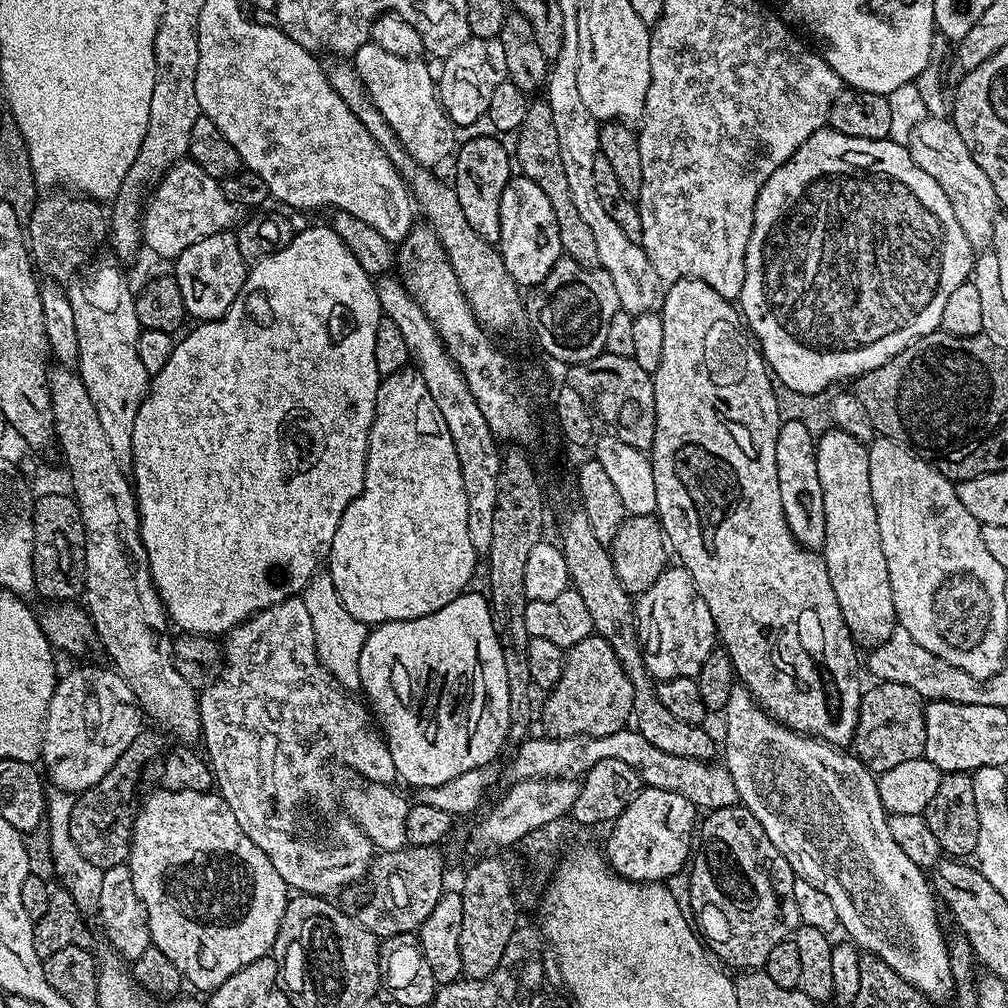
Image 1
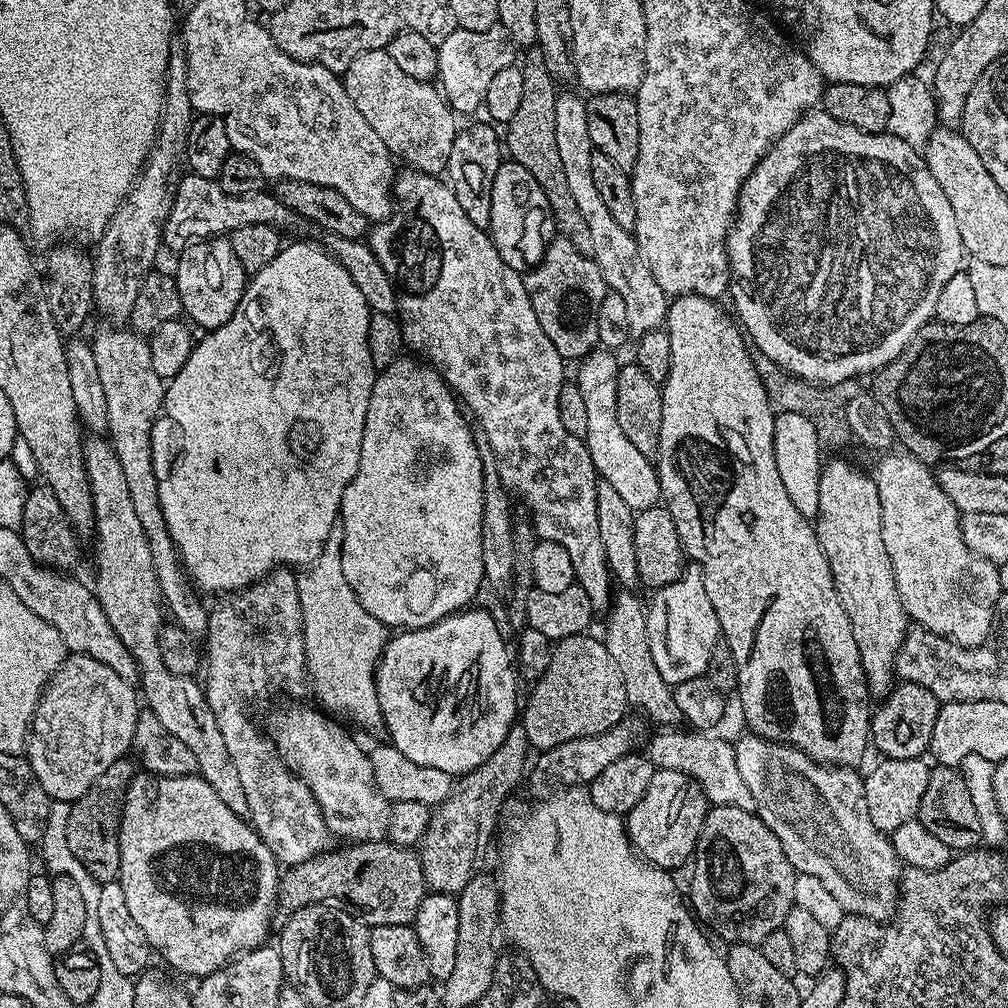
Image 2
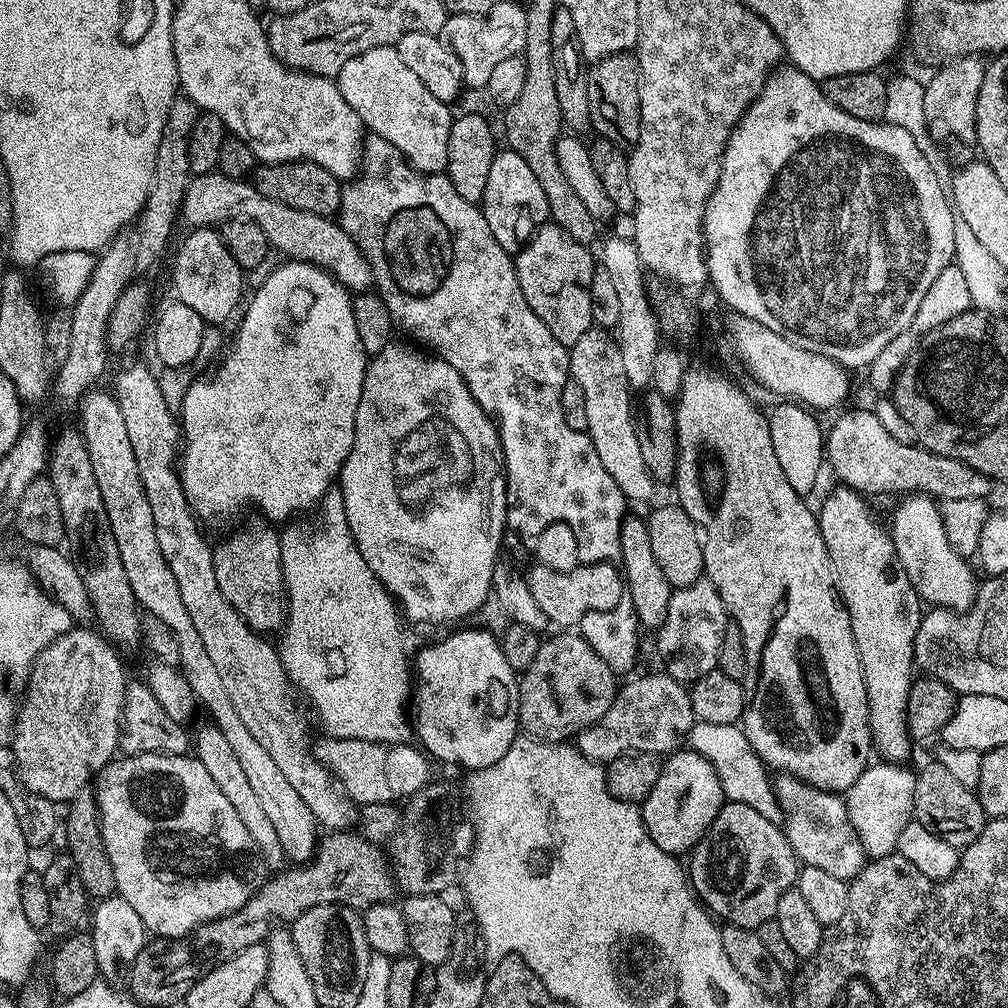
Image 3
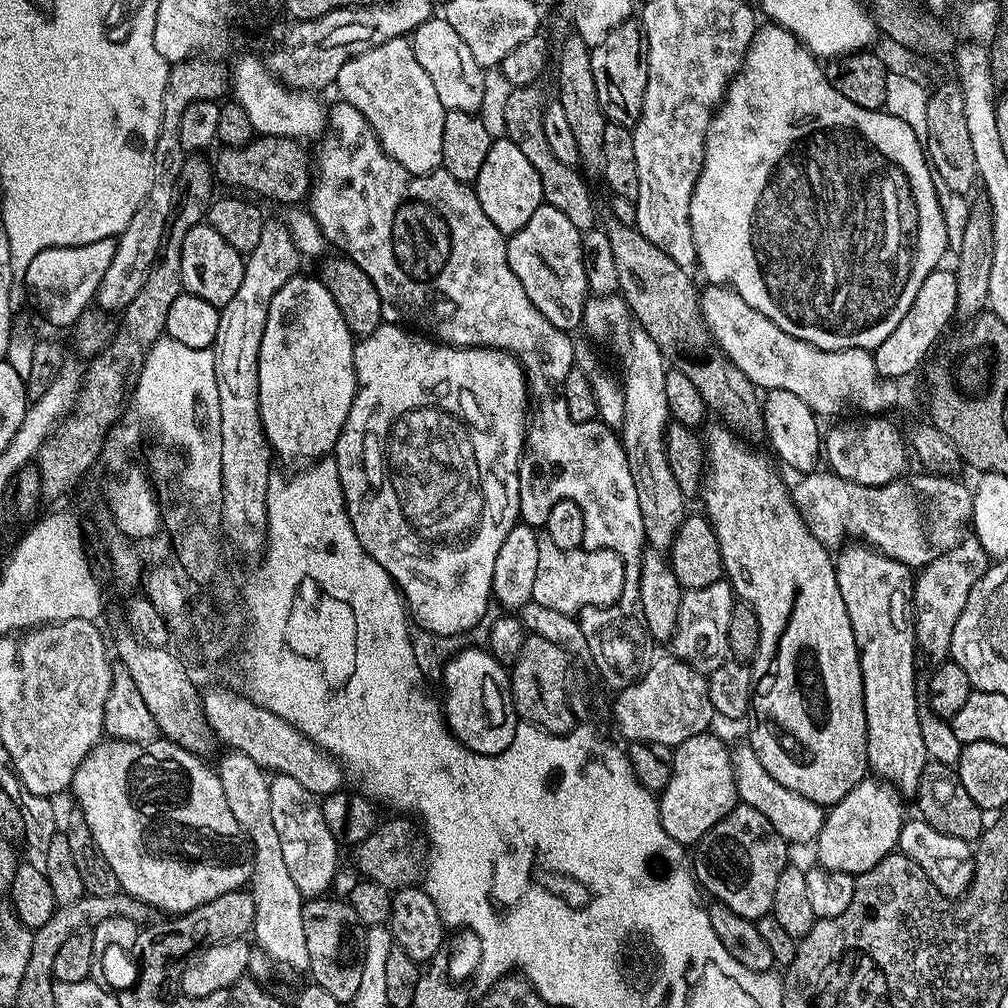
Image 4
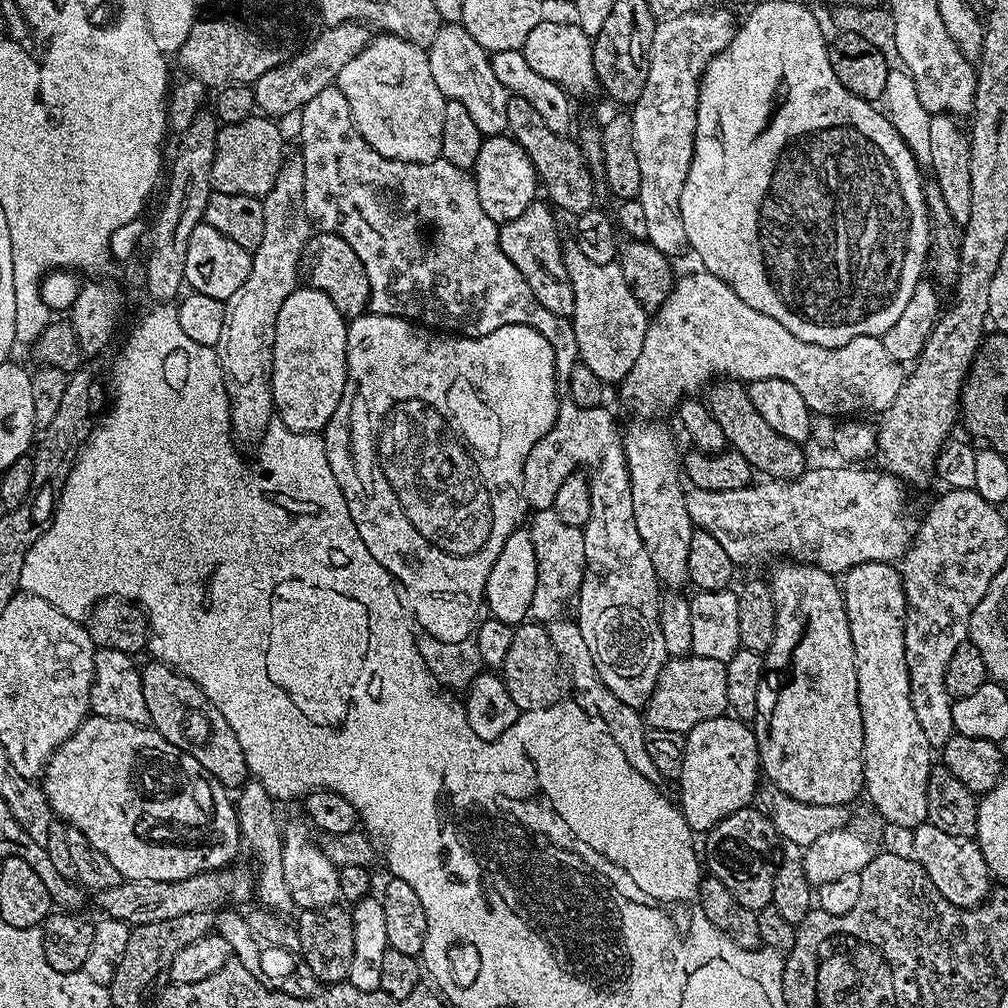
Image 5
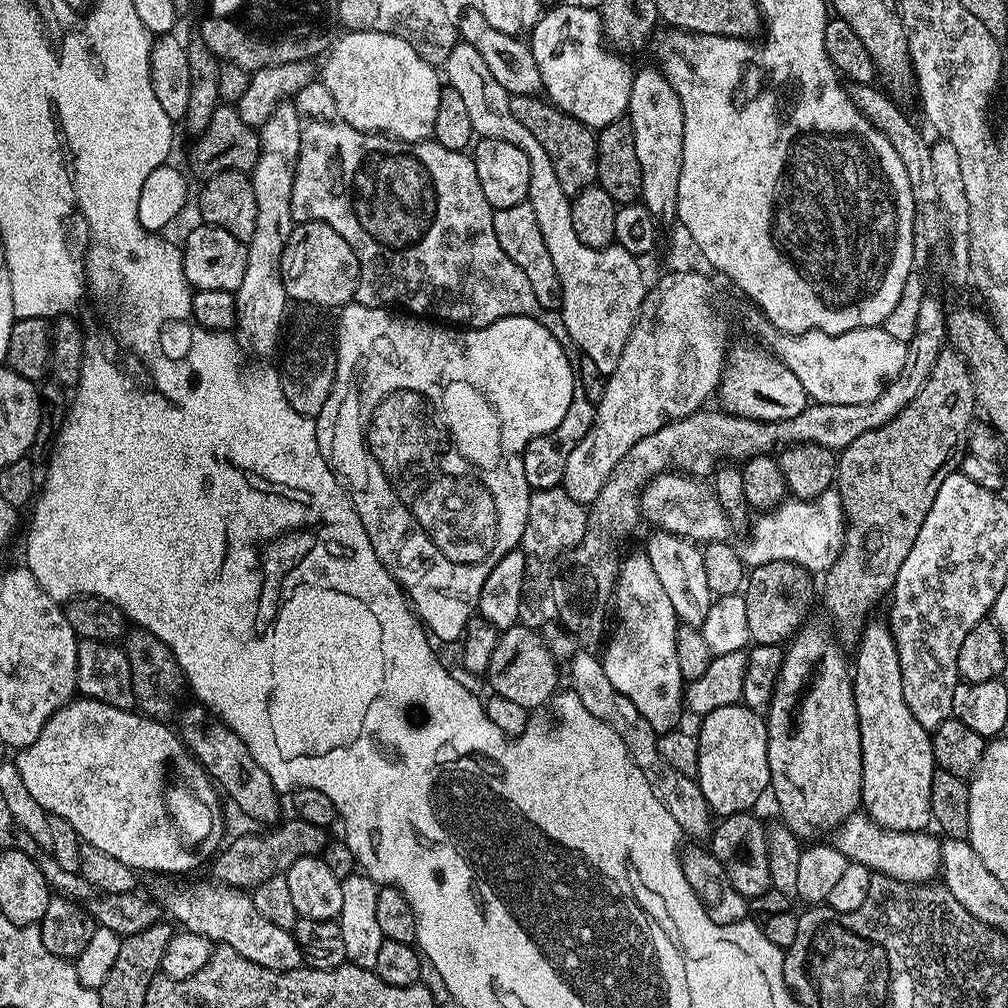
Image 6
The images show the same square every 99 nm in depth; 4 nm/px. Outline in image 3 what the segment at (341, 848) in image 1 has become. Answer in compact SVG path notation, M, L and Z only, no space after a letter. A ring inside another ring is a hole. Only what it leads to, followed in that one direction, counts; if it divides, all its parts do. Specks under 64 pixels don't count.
M257 518L240 528L229 540L218 544L214 559L222 598L254 632L279 633L288 619L288 589L284 587L280 532L269 521Z

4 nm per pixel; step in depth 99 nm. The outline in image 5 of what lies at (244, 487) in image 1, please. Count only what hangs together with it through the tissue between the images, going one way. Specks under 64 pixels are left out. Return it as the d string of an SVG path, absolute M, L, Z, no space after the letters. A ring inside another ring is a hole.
M297 286L282 302L282 310L278 310L278 322L274 326L274 358L272 359L272 407L279 423L295 432L323 433L330 422L334 410L338 410L338 402L342 398L342 390L348 377L346 362L346 334L348 320L322 294L322 290L307 286Z

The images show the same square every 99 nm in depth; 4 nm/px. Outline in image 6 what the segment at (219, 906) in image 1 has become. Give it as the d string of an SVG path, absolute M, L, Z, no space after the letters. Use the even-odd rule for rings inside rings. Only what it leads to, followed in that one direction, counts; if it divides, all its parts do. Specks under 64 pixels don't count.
M73 698L50 717L46 726L42 726L42 734L38 734L38 738L34 738L34 742L29 748L19 749L15 753L14 763L18 766L18 771L22 773L22 779L30 789L34 802L38 802L38 806L42 806L42 810L49 816L66 818L66 822L70 822L70 826L74 826L74 830L83 843L98 846L98 850L110 854L110 858L118 858L118 862L126 862L126 866L130 866L140 874L143 872L192 872L199 864L207 865L221 851L222 845L225 843L224 812L220 809L222 796L212 777L196 761L195 756L184 747L184 741L180 739L179 735L173 729L171 732L167 728L168 726L167 723L154 720L136 710L106 706L106 702L87 698Z

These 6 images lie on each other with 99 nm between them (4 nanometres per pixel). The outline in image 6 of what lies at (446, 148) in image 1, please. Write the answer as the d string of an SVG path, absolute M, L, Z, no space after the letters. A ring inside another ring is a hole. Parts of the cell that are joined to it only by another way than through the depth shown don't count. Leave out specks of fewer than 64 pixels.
M345 31L340 35L333 39L331 48L323 57L322 76L326 90L330 90L330 98L334 98L334 106L338 106L338 114L358 130L391 136L406 144L433 139L434 118L438 118L438 98L442 91L441 73L426 63L410 42L402 42L402 38L394 34Z

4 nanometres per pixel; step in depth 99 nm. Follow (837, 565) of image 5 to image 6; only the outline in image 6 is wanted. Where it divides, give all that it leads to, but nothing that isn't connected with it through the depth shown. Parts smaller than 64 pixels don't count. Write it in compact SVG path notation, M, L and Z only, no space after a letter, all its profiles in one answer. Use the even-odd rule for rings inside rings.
M674 471L660 472L640 494L640 514L645 521L656 524L661 532L684 536L697 542L727 541L729 515L707 483L687 474ZM836 490L822 492L812 500L788 498L765 511L752 524L748 541L739 545L740 559L749 569L762 566L766 562L794 562L813 574L827 572L834 562L838 562L844 548L844 507L840 493Z

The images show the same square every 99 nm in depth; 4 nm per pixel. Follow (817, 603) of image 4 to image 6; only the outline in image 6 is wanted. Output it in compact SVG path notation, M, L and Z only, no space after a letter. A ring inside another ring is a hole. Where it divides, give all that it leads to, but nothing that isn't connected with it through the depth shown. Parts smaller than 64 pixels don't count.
M805 623L787 641L780 676L776 680L776 688L772 691L772 700L768 703L766 713L772 779L770 792L776 795L776 804L780 807L779 819L799 838L812 836L819 828L835 830L843 820L855 814L862 804L862 742L850 660L844 657L845 649L827 623L812 623Z

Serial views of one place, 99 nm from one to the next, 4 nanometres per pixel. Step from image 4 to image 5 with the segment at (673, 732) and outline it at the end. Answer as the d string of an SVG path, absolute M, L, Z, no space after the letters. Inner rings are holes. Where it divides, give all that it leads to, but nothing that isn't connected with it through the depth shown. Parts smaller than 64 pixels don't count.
M689 654L669 659L664 665L642 715L648 728L686 734L698 726L698 722L706 722L715 716L725 715L728 711L725 661Z

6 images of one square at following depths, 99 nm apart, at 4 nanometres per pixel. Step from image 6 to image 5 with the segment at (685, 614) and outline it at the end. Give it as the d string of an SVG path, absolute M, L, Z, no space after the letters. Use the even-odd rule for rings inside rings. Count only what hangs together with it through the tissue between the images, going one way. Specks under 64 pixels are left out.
M638 422L642 424L632 425L628 433L623 433L622 439L624 442L624 457L628 463L628 473L632 479L632 501L634 502L634 526L638 526L638 535L642 537L642 546L646 546L646 554L650 554L650 563L654 566L656 571L656 577L660 579L661 585L668 590L680 590L683 589L683 584L689 583L688 579L688 559L690 558L690 538L694 531L694 525L690 518L686 506L684 505L684 497L686 495L685 489L680 489L680 480L682 484L682 464L678 459L676 460L676 452L672 446L672 436L663 428L660 424L652 424L656 422Z

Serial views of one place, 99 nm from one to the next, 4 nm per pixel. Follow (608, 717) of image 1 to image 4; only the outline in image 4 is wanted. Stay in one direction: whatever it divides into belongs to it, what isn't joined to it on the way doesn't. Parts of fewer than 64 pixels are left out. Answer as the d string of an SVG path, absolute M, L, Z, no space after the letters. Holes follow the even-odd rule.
M529 634L522 648L522 654L518 654L518 662L510 670L512 701L516 707L517 717L521 721L537 724L547 732L557 734L581 727L588 716L588 684L584 681L583 670L575 663L579 664L562 646L548 642L546 638Z

